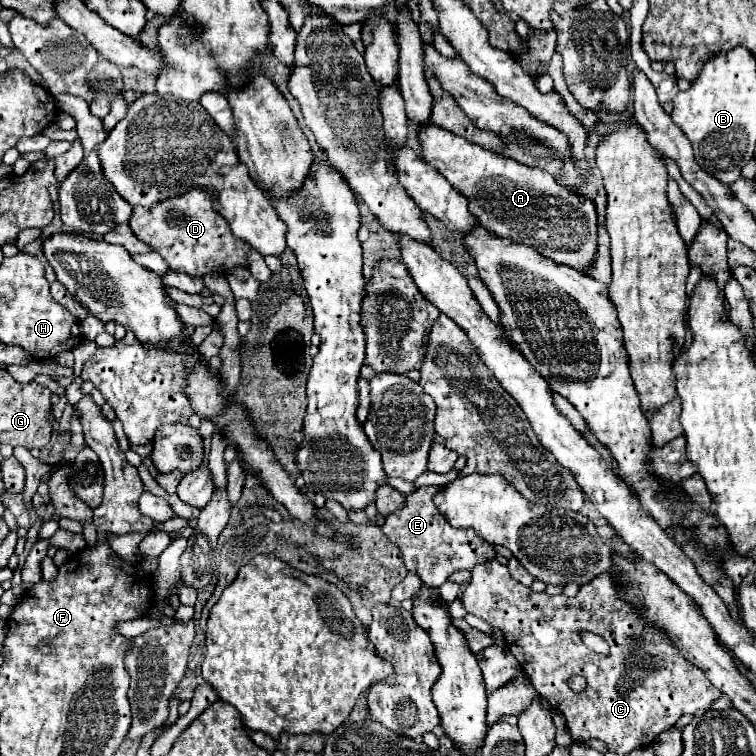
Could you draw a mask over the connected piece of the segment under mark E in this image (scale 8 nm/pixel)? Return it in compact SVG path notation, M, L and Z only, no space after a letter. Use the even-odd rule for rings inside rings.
M426 486L404 494L404 506L386 516L382 532L388 540L400 546L404 564L410 572L416 572L426 586L440 588L454 570L472 570L476 564L496 558L496 550L480 538L474 528L450 526L446 516L438 512L438 506L434 504L436 492L440 492L440 486Z

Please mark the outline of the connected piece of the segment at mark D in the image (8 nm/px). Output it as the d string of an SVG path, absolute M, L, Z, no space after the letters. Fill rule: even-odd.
M196 188L186 194L174 196L172 204L168 204L168 200L164 200L160 204L154 204L152 208L134 208L130 228L140 240L148 242L168 262L168 266L174 272L182 272L188 276L206 276L210 272L230 272L236 266L248 268L248 254L252 252L252 246L248 246L242 240L236 240L232 236L228 220L224 220L224 216L218 214L212 204L214 204L212 194Z

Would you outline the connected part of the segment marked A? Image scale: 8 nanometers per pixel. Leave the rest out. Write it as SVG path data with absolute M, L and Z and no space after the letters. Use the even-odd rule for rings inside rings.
M434 124L424 126L420 144L426 162L470 200L468 208L472 208L472 214L476 214L478 222L488 232L498 238L532 246L556 264L576 268L578 272L586 274L592 268L598 252L598 212L590 198L564 188L546 170L484 150Z

